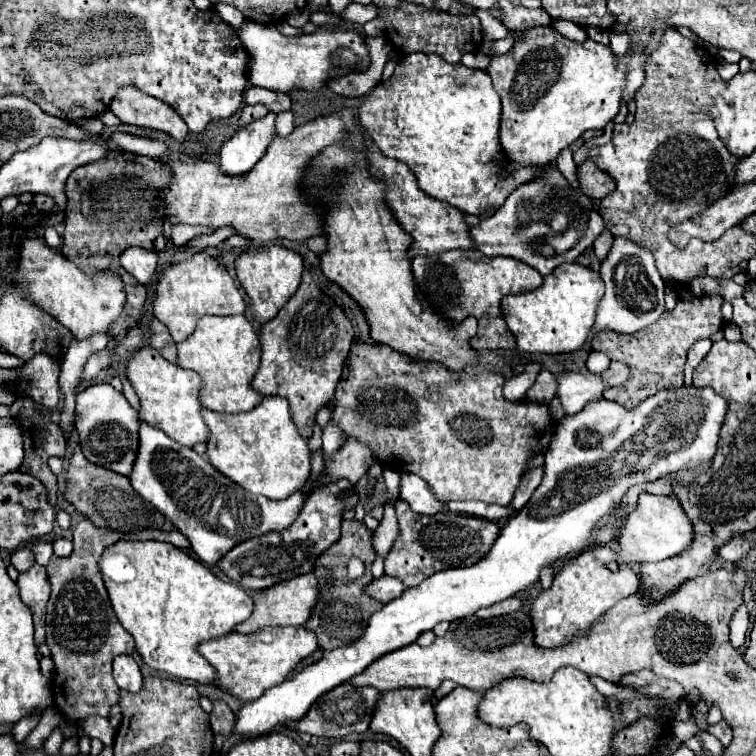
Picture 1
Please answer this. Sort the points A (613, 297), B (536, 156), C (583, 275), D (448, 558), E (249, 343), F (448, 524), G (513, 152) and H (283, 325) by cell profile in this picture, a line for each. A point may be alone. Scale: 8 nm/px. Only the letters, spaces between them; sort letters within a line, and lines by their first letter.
A
B G
C
D F
E
H

